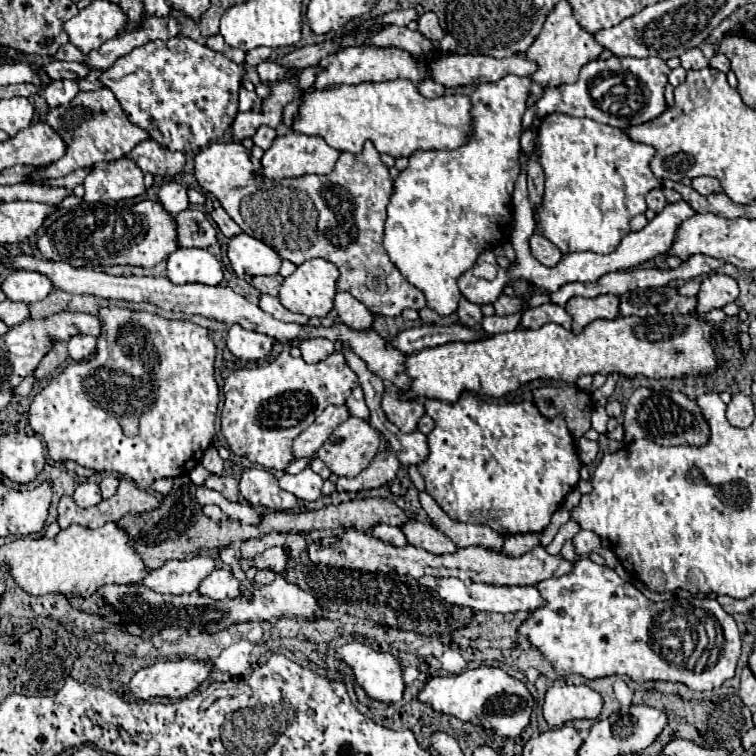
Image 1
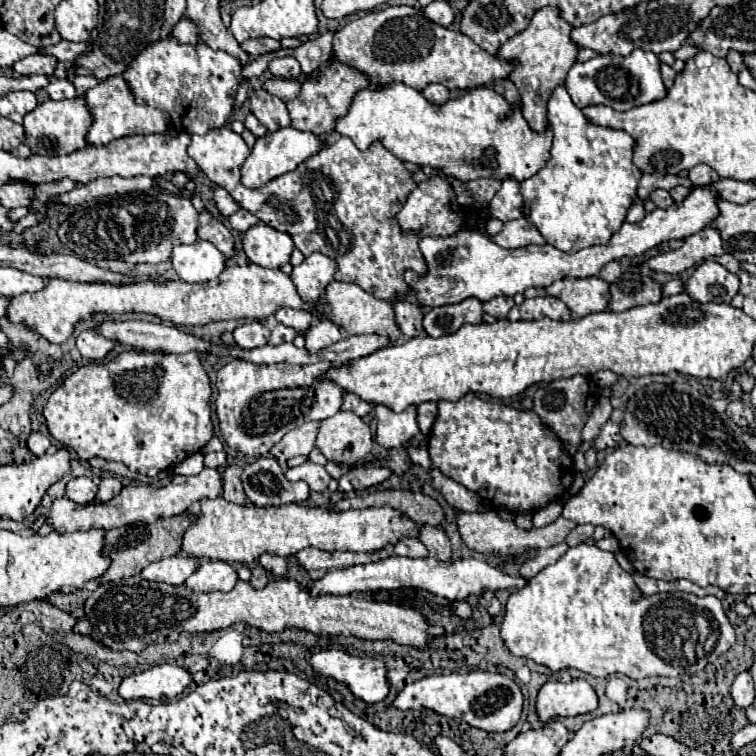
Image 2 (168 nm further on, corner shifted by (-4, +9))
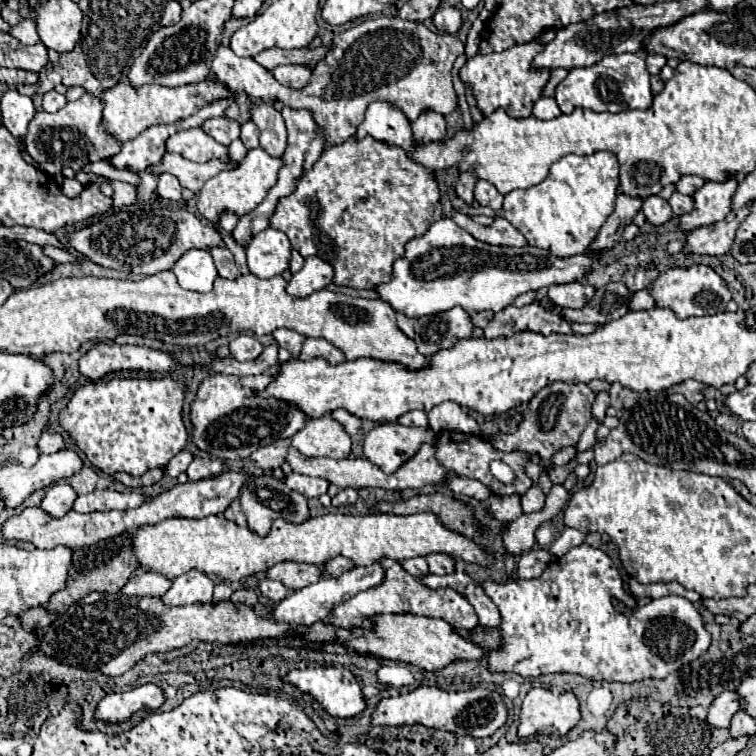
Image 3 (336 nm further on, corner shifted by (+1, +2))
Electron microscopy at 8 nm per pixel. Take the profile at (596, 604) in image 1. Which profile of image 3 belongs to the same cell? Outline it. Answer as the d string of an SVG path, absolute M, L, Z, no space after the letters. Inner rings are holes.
M587 544L575 546L565 556L553 560L535 580L509 580L503 584L485 580L479 582L479 586L503 616L503 648L489 652L489 672L513 672L525 678L569 672L599 682L637 682L643 678L665 678L669 672L679 670L679 666L707 652L711 644L701 614L687 598L669 594L639 606L635 598L625 592L611 558L603 550Z

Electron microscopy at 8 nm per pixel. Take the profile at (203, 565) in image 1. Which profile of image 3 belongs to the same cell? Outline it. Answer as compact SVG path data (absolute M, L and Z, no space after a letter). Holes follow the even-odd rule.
M137 570L133 578L121 588L127 596L163 596L169 590L171 580L165 576L157 576L155 572L141 572Z

